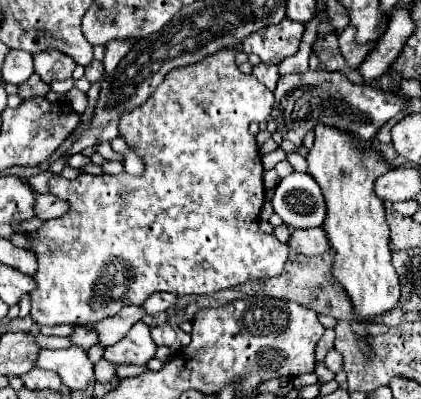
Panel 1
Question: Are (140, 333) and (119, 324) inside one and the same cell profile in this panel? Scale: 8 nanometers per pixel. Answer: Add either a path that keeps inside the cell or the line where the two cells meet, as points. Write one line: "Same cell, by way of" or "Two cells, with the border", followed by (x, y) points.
Two cells, with the border (106, 349), (109, 348), (109, 346), (113, 346), (113, 344), (116, 344), (133, 327), (133, 324), (135, 324), (135, 322), (142, 320)

